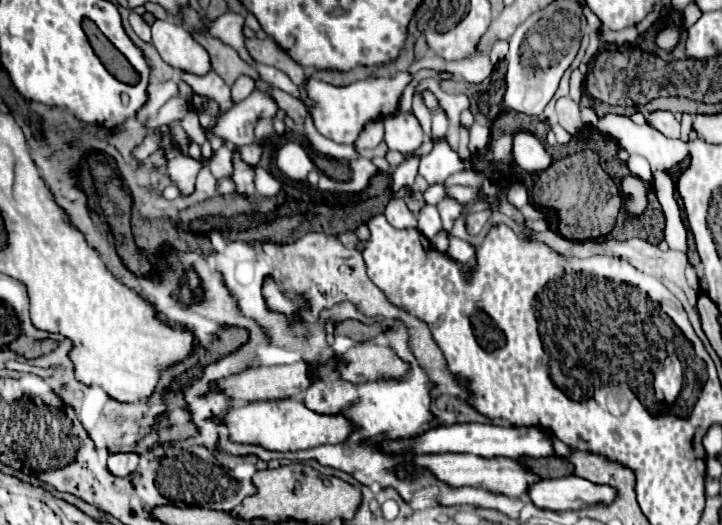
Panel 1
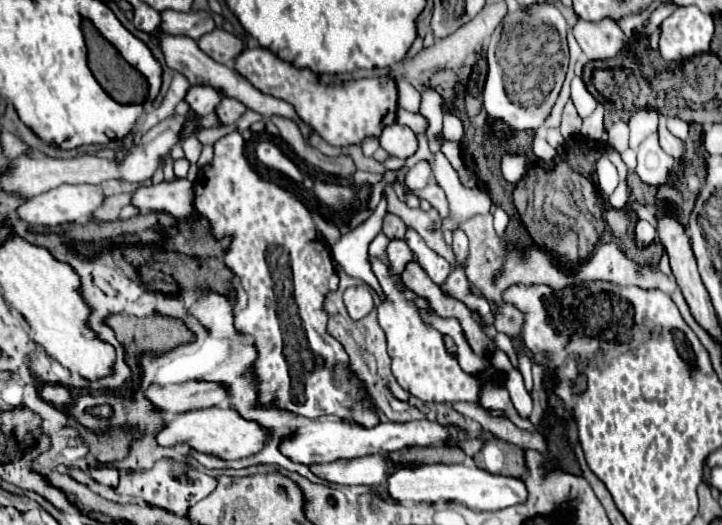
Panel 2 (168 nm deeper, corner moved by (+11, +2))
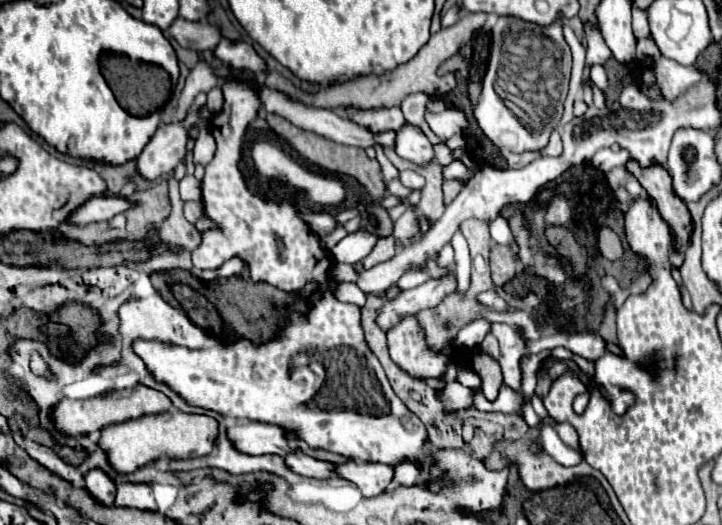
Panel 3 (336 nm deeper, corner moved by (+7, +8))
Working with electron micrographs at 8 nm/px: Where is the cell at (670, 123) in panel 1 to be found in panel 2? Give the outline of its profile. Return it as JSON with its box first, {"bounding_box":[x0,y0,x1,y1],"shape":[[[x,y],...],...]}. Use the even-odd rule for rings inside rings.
{"bounding_box":[659,121,681,161],"shape":[[[665,121],[659,123],[659,143],[661,143],[661,147],[663,147],[671,157],[675,157],[677,161],[681,159],[681,151],[679,151],[679,149],[681,149],[681,141],[665,129]]]}

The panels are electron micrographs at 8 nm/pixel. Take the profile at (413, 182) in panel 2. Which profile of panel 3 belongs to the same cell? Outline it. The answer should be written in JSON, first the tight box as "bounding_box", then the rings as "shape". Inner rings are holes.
{"bounding_box":[399,171,425,189],"shape":[[[401,171],[399,179],[409,189],[423,189],[423,185],[425,185],[425,179],[419,173],[415,173],[415,171]]]}

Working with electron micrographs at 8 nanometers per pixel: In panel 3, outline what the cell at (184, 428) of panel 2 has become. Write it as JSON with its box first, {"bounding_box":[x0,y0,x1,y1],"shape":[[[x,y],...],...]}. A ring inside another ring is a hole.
{"bounding_box":[99,409,219,473],"shape":[[[179,409],[173,411],[161,411],[155,415],[143,415],[133,421],[125,421],[113,427],[103,429],[103,435],[99,439],[99,445],[107,451],[109,463],[119,473],[133,473],[139,467],[145,467],[147,463],[153,463],[157,457],[201,457],[209,455],[219,439],[219,423],[217,419],[209,415],[197,415],[197,413],[183,413]]]}

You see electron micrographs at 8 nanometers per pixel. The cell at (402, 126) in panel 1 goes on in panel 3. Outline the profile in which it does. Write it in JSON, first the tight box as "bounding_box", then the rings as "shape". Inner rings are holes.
{"bounding_box":[395,123,435,165],"shape":[[[405,123],[399,131],[395,131],[395,153],[417,165],[427,165],[435,157],[425,133],[411,123]]]}

